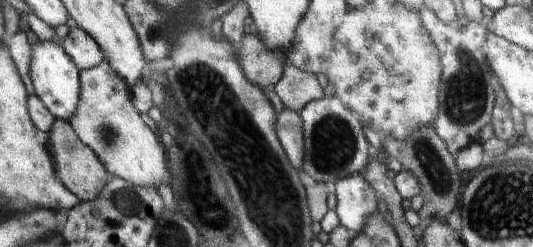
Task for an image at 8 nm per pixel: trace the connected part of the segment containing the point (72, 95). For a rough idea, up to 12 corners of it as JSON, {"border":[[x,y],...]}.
{"border":[[39,39],[30,67],[36,94],[72,123],[80,65],[61,43]]}

